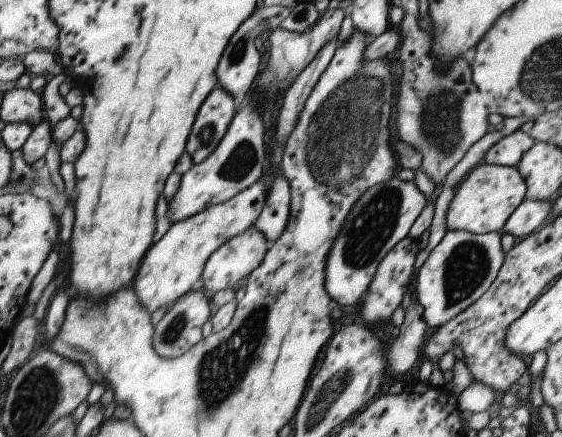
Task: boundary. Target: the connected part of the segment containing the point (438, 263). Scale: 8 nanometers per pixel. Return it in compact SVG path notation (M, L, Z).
M446 230L430 250L416 276L417 301L430 328L438 328L480 298L497 275L505 253L500 247L501 232L474 234L467 230Z

